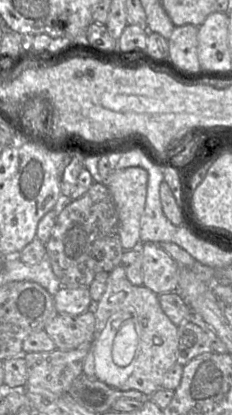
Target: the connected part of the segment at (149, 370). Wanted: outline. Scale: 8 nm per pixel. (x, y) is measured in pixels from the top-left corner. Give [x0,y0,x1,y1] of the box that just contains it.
[83,265,178,397]

